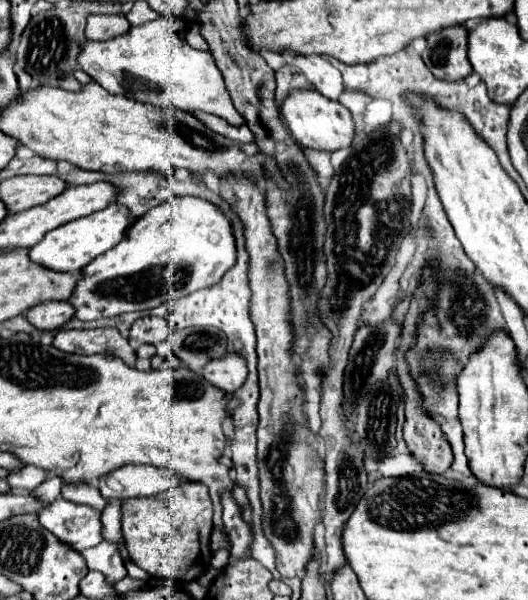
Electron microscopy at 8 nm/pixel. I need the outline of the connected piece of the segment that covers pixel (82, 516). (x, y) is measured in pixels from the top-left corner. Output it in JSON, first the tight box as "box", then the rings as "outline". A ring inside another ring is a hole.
{"box":[39,498,101,550],"outline":[[[57,498],[39,510],[39,522],[61,542],[75,550],[97,546],[101,536],[101,514],[89,506],[79,506]]]}

